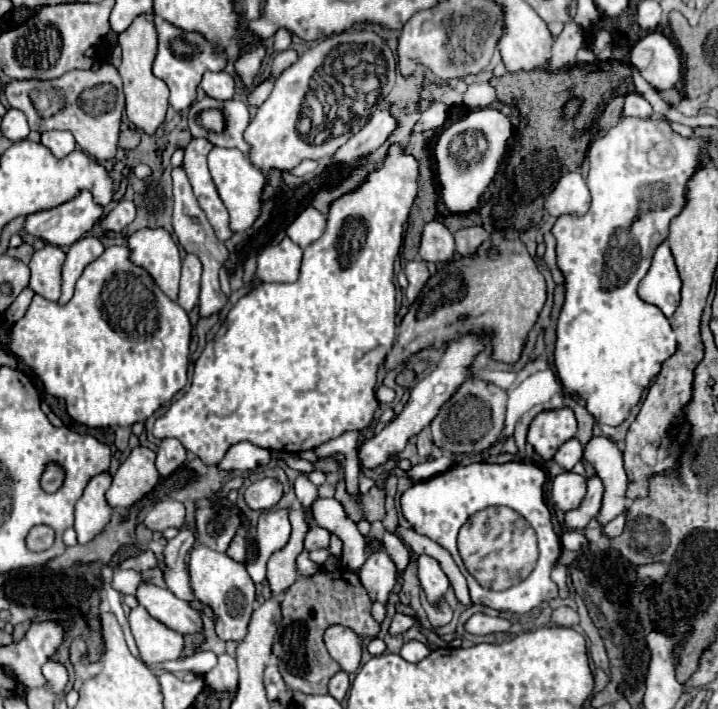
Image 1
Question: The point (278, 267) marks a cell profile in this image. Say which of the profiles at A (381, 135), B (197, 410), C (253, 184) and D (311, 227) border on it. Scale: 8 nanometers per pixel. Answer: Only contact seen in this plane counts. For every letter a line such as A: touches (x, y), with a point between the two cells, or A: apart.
A: apart
B: touches (287, 282)
C: apart
D: touches (295, 242)

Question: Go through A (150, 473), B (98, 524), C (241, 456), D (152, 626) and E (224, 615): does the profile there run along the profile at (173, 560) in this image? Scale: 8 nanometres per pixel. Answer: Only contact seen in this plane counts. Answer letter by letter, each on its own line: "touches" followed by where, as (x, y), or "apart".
A: apart
B: apart
C: apart
D: apart
E: touches (197, 596)

